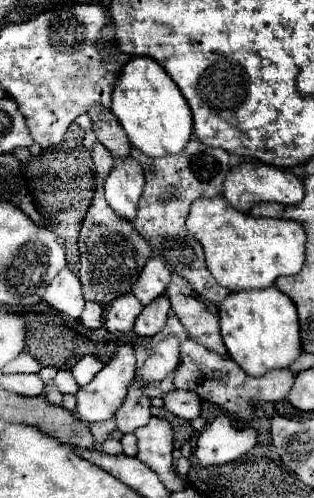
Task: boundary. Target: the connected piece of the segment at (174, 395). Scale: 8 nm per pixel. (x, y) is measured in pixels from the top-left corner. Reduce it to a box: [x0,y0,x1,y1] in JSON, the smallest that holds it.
[165,389,201,419]

